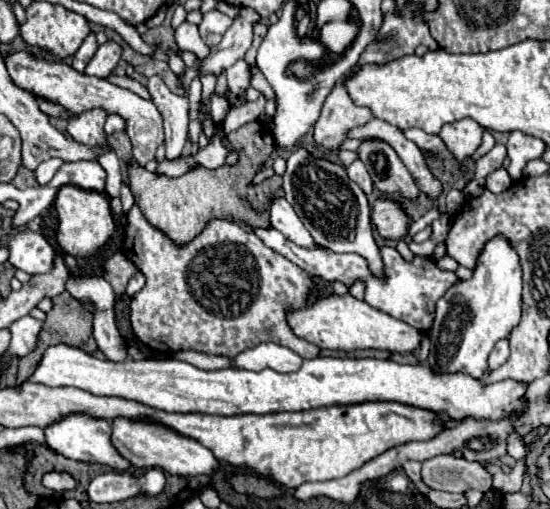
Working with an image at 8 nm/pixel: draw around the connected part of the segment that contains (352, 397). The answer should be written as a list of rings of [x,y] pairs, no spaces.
[[[57,344],[47,348],[39,368],[29,378],[29,382],[41,382],[45,386],[75,386],[97,396],[119,396],[127,400],[135,400],[157,410],[165,412],[203,412],[203,414],[219,414],[219,416],[235,416],[235,414],[267,414],[267,412],[293,412],[293,410],[309,410],[333,404],[359,404],[371,400],[393,400],[401,404],[409,404],[415,408],[425,410],[441,410],[447,412],[451,418],[487,418],[499,420],[509,414],[519,414],[525,410],[523,394],[527,384],[503,380],[495,384],[483,384],[483,380],[475,380],[467,374],[433,374],[429,366],[415,364],[403,366],[393,360],[373,360],[373,358],[331,358],[319,356],[305,360],[297,372],[281,374],[275,370],[237,370],[237,368],[223,368],[223,370],[201,370],[189,362],[181,362],[175,358],[145,358],[145,360],[123,360],[123,362],[109,362],[97,356],[91,356],[79,348],[71,348],[67,344]]]

